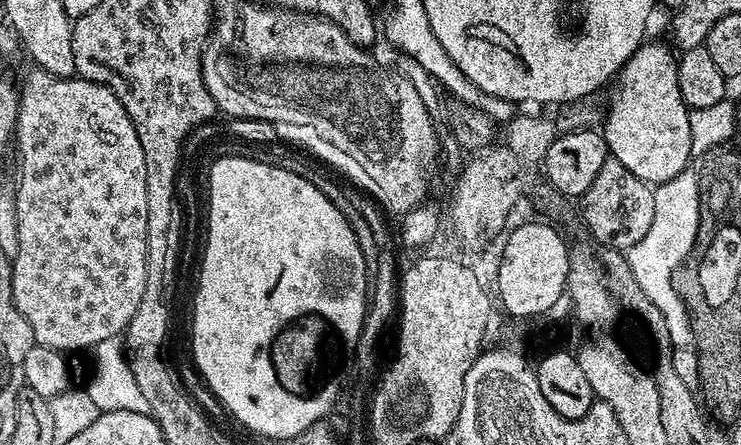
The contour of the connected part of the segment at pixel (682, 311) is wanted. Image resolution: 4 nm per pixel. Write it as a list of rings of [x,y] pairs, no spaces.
[[[684,192],[668,204],[668,216],[662,220],[653,220],[645,237],[626,250],[628,265],[637,279],[638,286],[645,291],[646,298],[654,302],[666,321],[666,330],[675,349],[686,348],[692,344],[693,332],[689,314],[676,289],[676,271],[686,261],[693,250],[700,225],[700,192]]]

